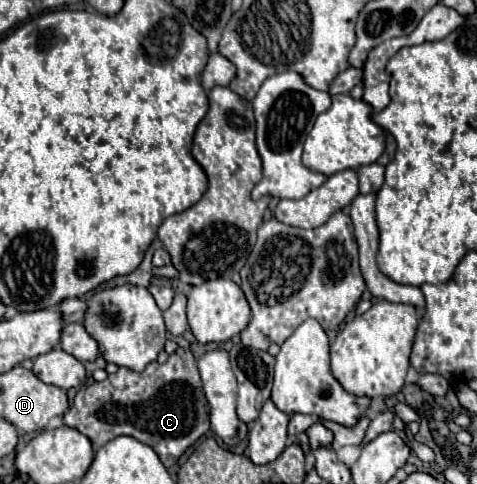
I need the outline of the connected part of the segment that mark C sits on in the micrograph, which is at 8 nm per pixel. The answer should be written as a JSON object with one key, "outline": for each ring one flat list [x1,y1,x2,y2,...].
{"outline":[[177,348,165,364,151,362,141,374,119,368,107,380,81,388,63,422,85,434,95,450,117,436,131,436,151,446,163,466,169,468,209,430,209,404,203,394,197,360,187,348]]}

